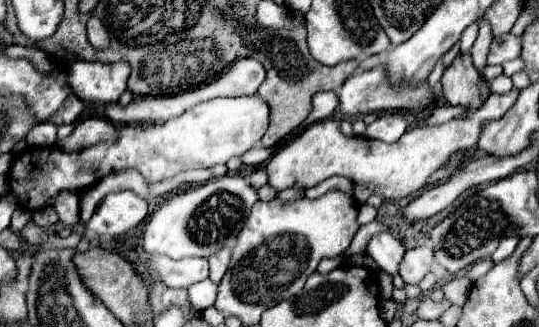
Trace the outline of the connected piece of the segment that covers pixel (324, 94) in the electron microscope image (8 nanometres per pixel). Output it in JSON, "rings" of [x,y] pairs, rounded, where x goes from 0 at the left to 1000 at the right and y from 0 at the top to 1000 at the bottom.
{"rings":[[[596,278],[596,284],[581,291],[577,315],[581,315],[581,333],[577,333],[573,358],[566,364],[570,388],[581,382],[581,376],[588,376],[588,370],[599,370],[599,364],[614,358],[614,346],[622,339],[622,327],[625,327],[629,309],[625,309],[625,291],[618,278]]]}

